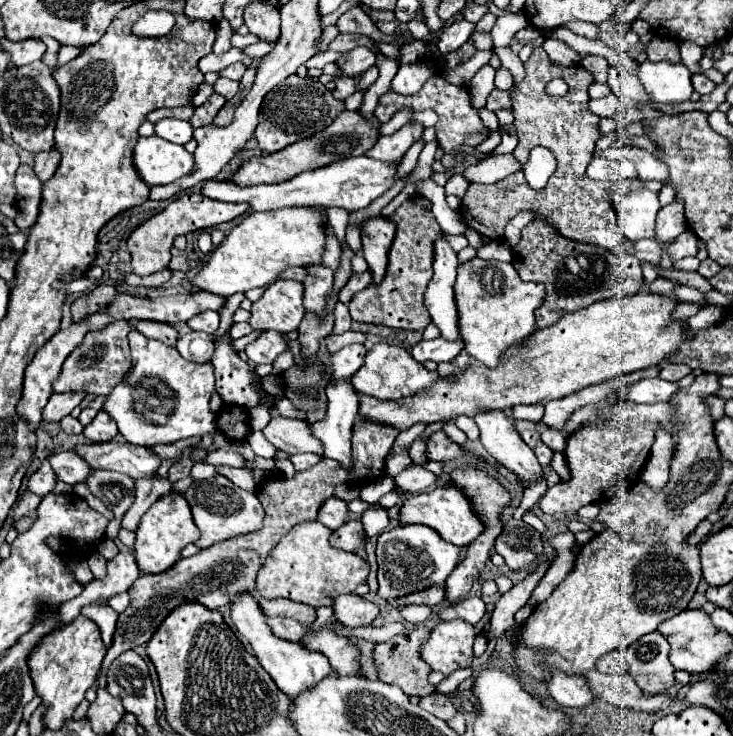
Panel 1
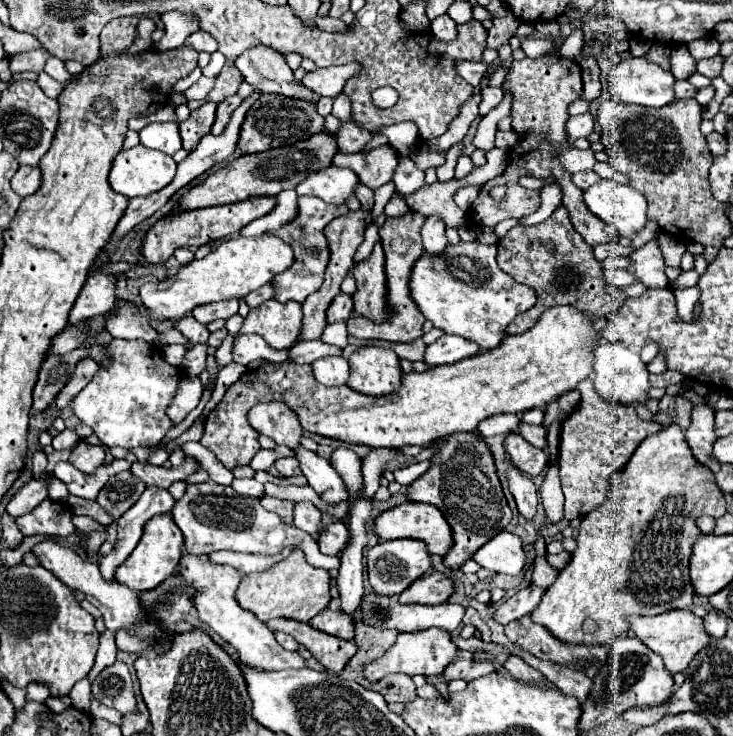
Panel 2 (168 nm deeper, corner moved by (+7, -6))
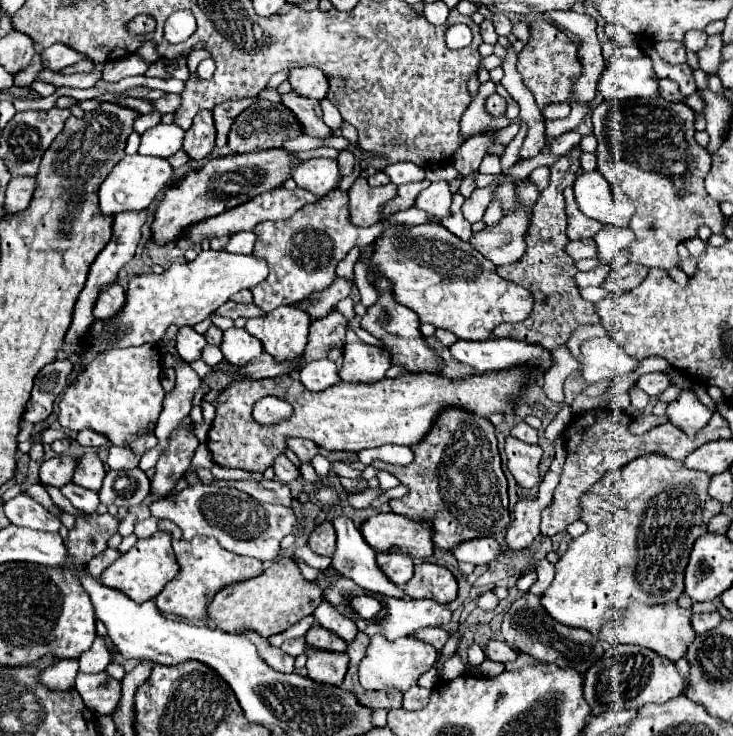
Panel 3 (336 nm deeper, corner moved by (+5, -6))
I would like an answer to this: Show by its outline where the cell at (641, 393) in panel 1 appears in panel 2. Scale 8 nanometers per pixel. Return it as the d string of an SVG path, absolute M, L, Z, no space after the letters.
M598 344L594 348L594 390L610 402L622 402L622 404L646 404L650 382L648 382L648 370L646 364L640 360L638 352L628 350L620 344Z

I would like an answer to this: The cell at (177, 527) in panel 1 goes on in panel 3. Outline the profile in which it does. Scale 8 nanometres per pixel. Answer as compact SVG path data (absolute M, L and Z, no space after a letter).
M156 532L148 540L138 540L126 554L122 554L112 566L108 566L98 580L104 586L122 590L122 594L126 594L128 598L134 598L134 602L154 600L164 590L164 586L178 574L178 564L176 564L170 540L172 538L168 532Z

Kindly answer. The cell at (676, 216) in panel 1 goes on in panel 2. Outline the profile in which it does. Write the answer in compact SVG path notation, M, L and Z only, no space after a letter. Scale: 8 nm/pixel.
M656 238L646 242L642 248L638 248L630 256L628 270L648 288L668 286L668 278L664 274L664 256L662 256L662 250L660 250L660 244Z

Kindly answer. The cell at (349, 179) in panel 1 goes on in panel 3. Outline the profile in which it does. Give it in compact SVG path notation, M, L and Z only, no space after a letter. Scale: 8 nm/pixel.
M336 158L304 160L290 174L298 187L306 188L318 196L326 196L330 190L338 188L338 180L340 180Z

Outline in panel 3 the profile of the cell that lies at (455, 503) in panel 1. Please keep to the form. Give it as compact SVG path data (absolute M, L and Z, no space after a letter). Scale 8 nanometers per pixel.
M394 512L370 516L362 522L360 532L376 552L402 550L402 554L410 554L410 558L428 558L434 552L428 522L414 522Z

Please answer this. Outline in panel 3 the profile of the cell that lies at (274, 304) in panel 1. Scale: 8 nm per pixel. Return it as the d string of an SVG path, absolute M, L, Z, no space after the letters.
M280 306L264 318L248 320L244 330L258 338L276 362L292 362L302 356L308 342L308 326L310 318L294 308Z

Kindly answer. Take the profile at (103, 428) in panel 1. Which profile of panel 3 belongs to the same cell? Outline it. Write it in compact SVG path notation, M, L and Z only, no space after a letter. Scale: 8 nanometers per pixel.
M88 452L84 458L80 458L80 464L74 472L74 484L84 486L88 490L98 492L102 486L102 478L104 478L104 466L98 460L96 452Z

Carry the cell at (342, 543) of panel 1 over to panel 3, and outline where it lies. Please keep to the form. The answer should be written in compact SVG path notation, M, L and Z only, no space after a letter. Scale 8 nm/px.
M326 520L320 526L314 528L314 532L308 538L308 546L322 556L332 556L334 554L334 546L336 546L336 532L334 526Z

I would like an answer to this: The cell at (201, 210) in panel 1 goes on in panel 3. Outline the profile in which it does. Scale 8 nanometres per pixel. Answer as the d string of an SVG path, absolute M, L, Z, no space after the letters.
M276 188L276 190L270 190L270 192L264 192L252 200L248 200L246 204L242 206L236 206L234 210L226 210L224 214L220 216L214 216L214 218L208 218L204 222L198 222L196 226L190 226L186 236L188 240L200 244L206 236L212 236L212 238L218 238L222 234L236 234L236 232L242 232L242 230L254 230L256 224L264 222L264 220L284 220L284 218L290 218L296 210L300 210L302 206L306 204L314 204L314 202L320 202L322 198L316 198L314 194L310 194L308 190L302 190L302 188L294 188L294 190L286 190L286 188Z

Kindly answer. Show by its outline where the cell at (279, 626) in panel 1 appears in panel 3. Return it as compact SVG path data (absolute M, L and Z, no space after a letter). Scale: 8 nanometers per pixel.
M294 638L294 640L286 640L280 648L290 656L300 656L306 650L306 642L304 642L304 638Z

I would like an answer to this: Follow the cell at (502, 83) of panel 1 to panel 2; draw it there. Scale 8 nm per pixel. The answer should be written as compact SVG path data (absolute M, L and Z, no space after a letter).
M488 86L488 88L484 88L482 90L482 102L480 102L480 106L478 106L478 110L480 110L480 116L486 116L496 104L500 104L500 100L502 100L502 88L498 88L498 86Z

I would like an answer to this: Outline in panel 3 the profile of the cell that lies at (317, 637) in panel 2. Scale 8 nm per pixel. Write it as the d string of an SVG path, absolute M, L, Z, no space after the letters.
M306 648L308 662L308 678L314 682L330 684L330 686L340 686L344 680L344 674L348 670L348 656L346 654L334 654L326 650L312 650Z

